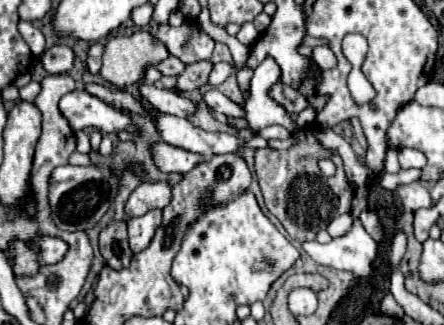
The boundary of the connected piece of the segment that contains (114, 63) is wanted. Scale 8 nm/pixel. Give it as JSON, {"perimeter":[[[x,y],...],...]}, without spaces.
{"perimeter":[[[138,30],[130,36],[114,36],[104,46],[100,76],[116,88],[132,86],[150,64],[158,64],[166,58],[166,46],[146,30]]]}

